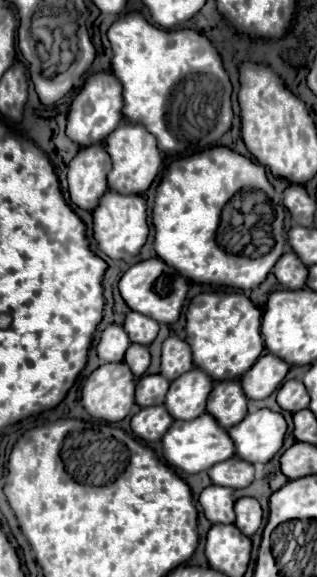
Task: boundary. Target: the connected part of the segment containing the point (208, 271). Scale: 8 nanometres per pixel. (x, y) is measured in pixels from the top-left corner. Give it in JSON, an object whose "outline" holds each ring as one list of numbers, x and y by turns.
{"outline":[[213,146,193,156,173,160,161,178,153,204,155,252,193,282,251,290,265,280,273,264,285,252,283,216,283,204,279,206,279,198,265,176,265,168,227,146]]}

